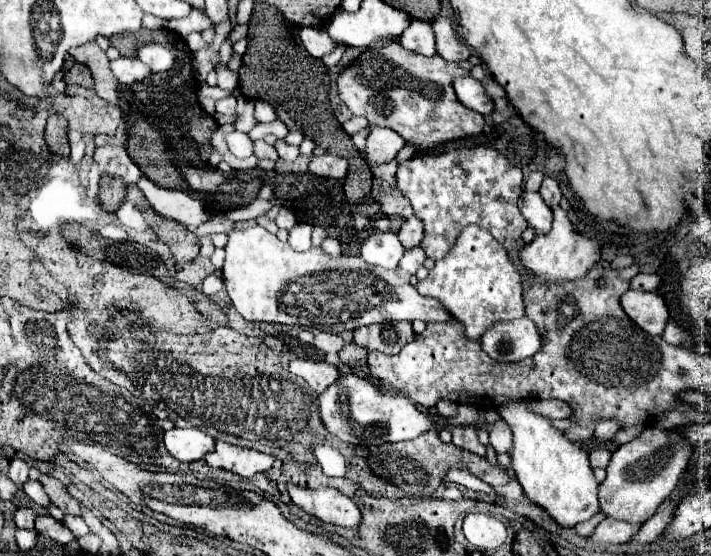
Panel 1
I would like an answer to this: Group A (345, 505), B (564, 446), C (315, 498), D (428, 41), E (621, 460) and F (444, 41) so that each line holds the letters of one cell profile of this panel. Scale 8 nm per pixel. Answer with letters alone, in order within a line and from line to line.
A C
B
D
E
F

